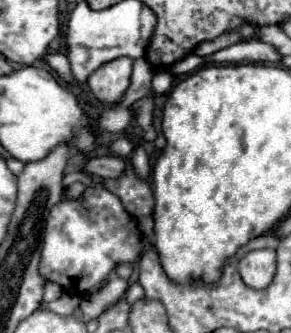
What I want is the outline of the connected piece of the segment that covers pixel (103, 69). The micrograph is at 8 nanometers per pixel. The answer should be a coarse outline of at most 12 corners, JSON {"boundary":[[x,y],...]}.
{"boundary":[[116,58],[90,76],[102,104],[118,104],[130,86],[132,60]]}

